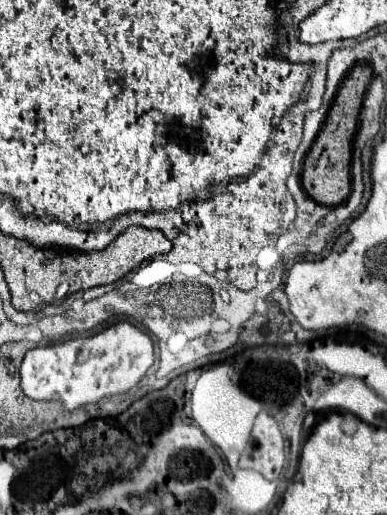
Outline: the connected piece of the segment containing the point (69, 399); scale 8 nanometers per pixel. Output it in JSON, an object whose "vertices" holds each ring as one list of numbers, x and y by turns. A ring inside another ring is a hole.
{"vertices":[[117,322,95,336,63,344,33,348,19,368,21,388,31,400,59,400,65,410,75,410,101,398,127,394,153,366,155,352,151,338,129,322]]}

